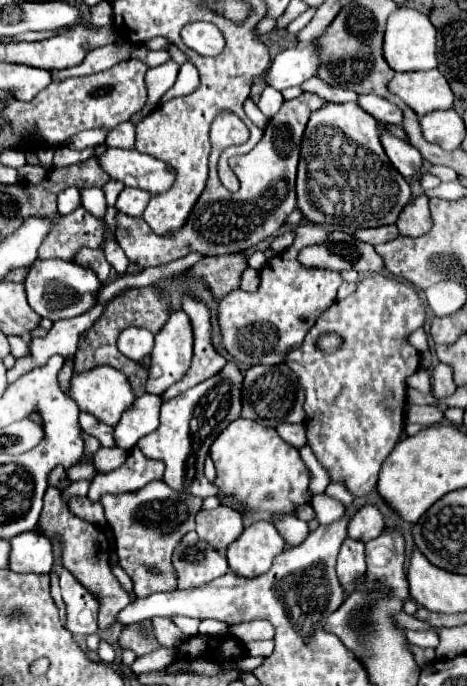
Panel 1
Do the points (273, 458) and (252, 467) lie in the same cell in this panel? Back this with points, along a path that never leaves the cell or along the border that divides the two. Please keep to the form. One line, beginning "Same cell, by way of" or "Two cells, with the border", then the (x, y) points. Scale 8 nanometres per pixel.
Same cell, by way of (262, 472)

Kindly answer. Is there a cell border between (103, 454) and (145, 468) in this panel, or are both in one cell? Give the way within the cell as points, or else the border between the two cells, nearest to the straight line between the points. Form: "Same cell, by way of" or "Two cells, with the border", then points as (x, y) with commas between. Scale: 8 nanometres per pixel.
Two cells, with the border (98, 472), (106, 473), (118, 469), (127, 460), (128, 452)

